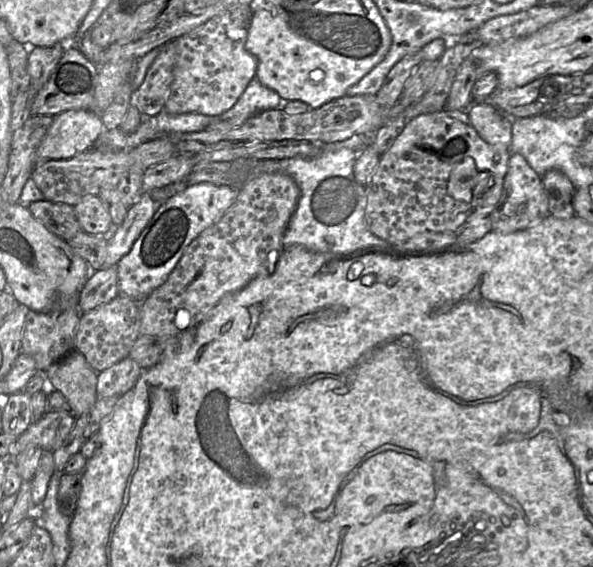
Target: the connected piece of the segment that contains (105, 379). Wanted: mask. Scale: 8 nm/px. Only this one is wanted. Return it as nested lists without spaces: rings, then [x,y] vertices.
[[[128,356],[118,361],[98,373],[97,398],[125,395],[133,388],[143,371],[138,363]]]

